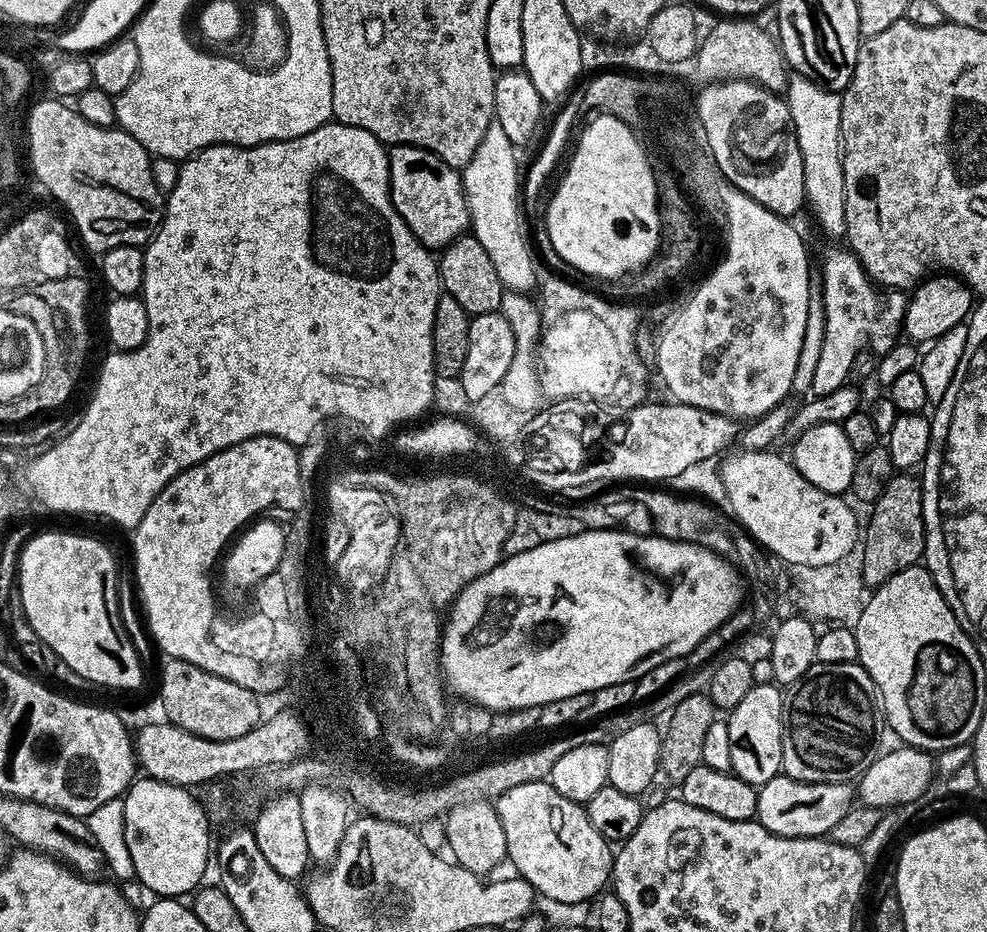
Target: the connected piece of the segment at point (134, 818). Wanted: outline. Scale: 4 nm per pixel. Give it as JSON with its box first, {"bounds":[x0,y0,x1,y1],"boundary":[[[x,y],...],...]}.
{"bounds":[122,778,210,898],"boundary":[[[141,778],[133,779],[129,789],[124,793],[122,799],[124,802],[124,814],[125,814],[125,842],[126,846],[129,847],[130,858],[134,862],[134,870],[136,871],[135,879],[141,881],[149,888],[150,891],[156,892],[157,897],[160,898],[180,898],[183,897],[183,892],[191,893],[193,889],[201,883],[200,875],[208,868],[208,860],[210,864],[210,848],[208,852],[208,820],[204,817],[204,812],[202,809],[196,805],[196,800],[191,796],[189,789],[187,787],[178,784],[168,784],[165,780],[154,780],[151,778]]]}

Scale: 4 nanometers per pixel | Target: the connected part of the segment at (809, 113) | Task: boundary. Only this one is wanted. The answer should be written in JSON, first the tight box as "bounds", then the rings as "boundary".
{"bounds":[786,75,846,237],"boundary":[[[793,75],[788,81],[786,99],[798,138],[798,150],[802,150],[804,195],[807,203],[810,208],[812,204],[812,212],[826,235],[843,237],[846,230],[846,178],[842,174],[840,153],[840,96],[820,87],[815,80]]]}

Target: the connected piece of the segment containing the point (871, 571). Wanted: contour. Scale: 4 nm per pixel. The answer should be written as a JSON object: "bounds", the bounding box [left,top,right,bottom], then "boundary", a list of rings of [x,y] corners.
{"bounds":[858,474,924,586],"boundary":[[[896,474],[890,482],[886,482],[886,490],[871,505],[868,525],[862,528],[862,548],[864,553],[858,556],[864,581],[868,586],[885,584],[894,574],[898,574],[907,567],[919,565],[924,559],[924,489],[921,481],[912,474]]]}

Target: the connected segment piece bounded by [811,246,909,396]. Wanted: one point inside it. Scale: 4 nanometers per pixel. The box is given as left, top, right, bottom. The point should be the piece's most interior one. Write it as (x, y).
(855, 316)

